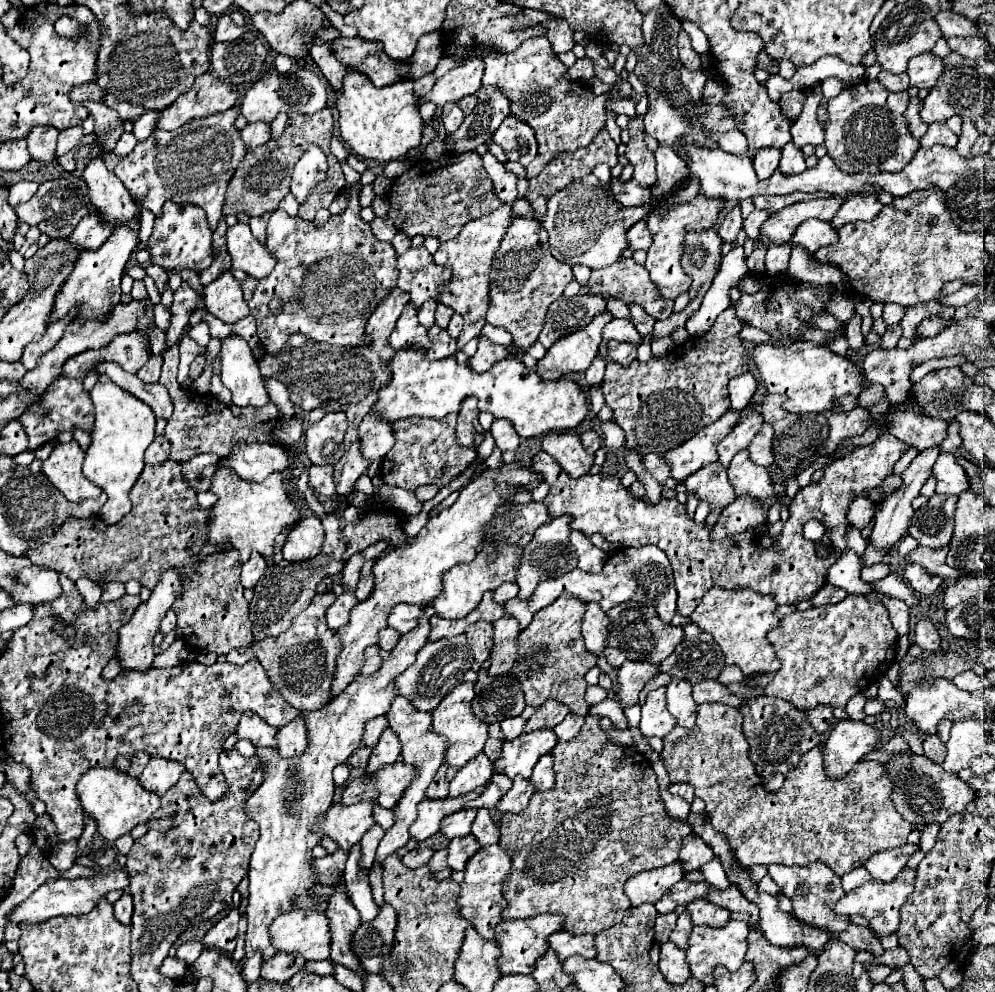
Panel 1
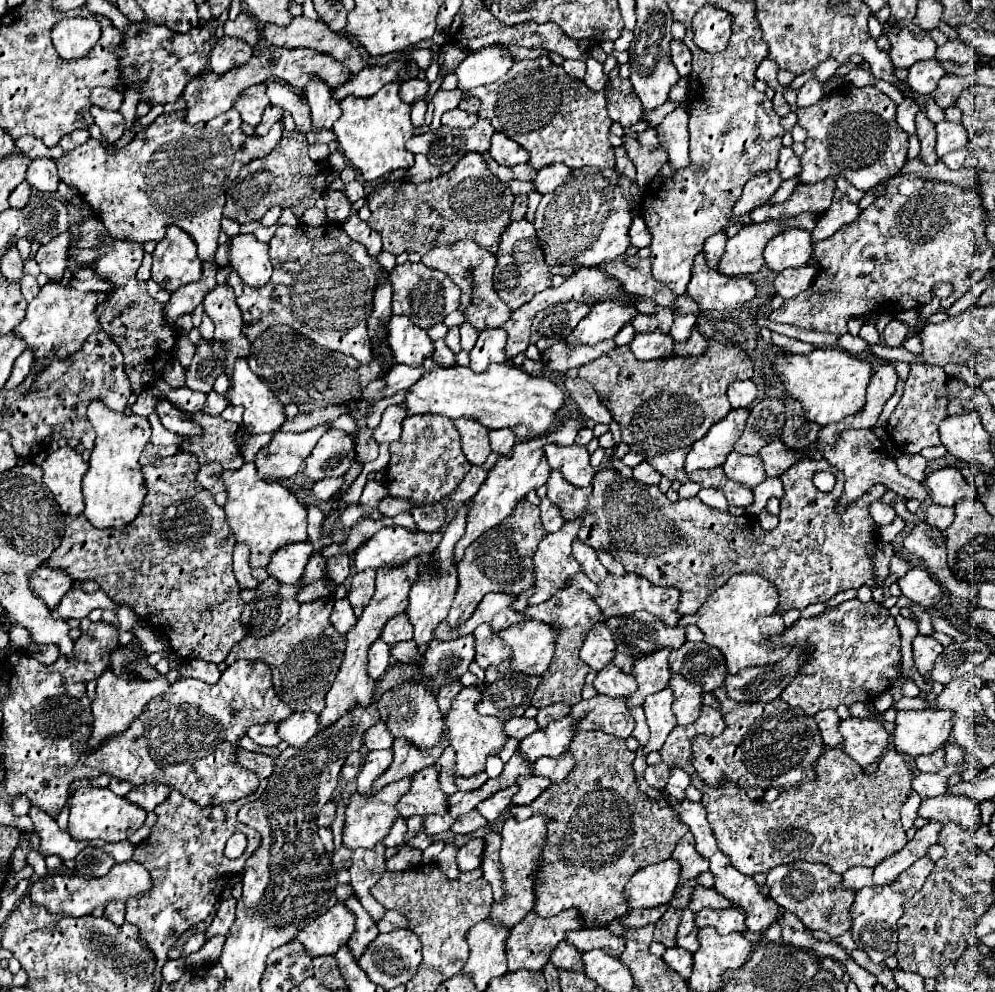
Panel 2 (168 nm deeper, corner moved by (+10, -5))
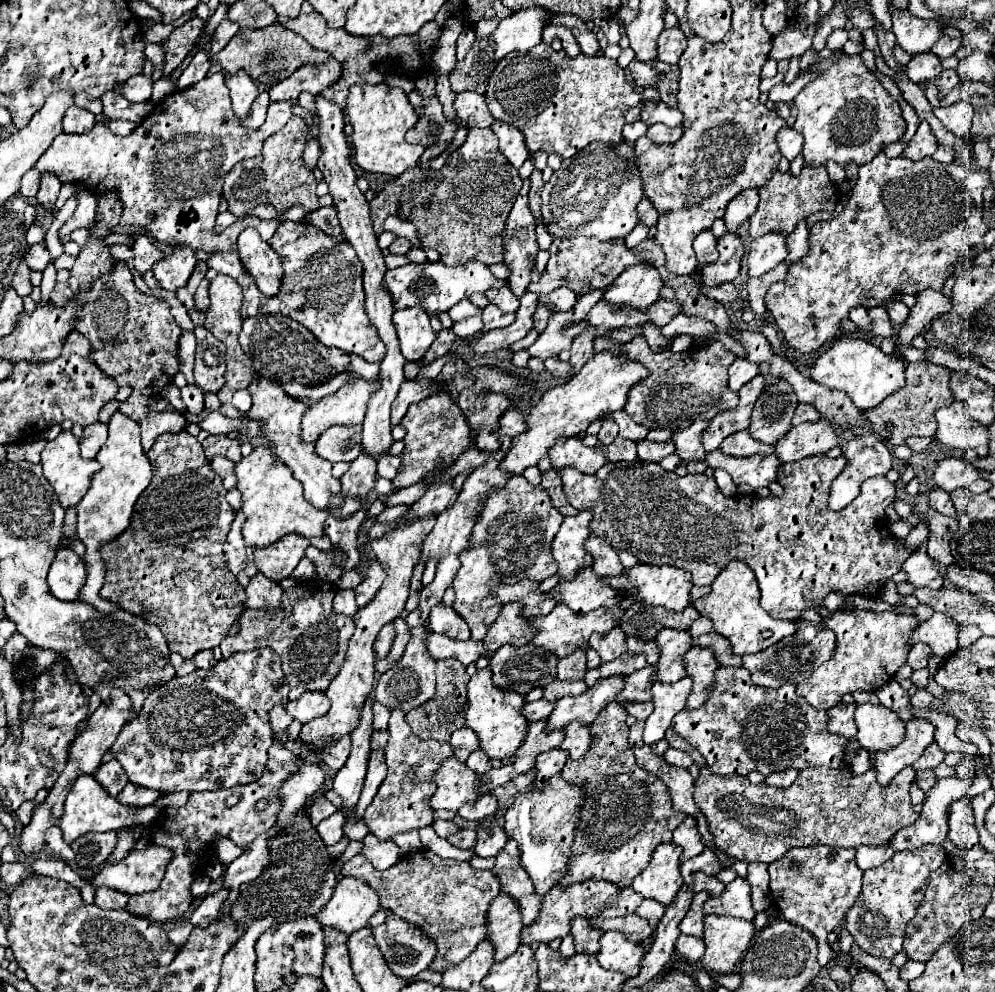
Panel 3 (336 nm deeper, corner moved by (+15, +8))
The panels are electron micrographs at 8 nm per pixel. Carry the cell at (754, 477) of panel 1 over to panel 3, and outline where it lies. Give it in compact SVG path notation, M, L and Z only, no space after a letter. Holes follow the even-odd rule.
M741 430L741 432L735 432L733 436L727 436L721 442L721 452L729 454L729 456L745 458L745 456L753 456L753 454L769 456L769 454L775 452L775 448L769 446L769 444L761 444L761 442L753 440L747 430Z

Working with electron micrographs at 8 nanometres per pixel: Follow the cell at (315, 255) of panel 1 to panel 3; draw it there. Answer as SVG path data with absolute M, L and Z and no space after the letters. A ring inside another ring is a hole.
M307 220L281 222L269 240L269 246L279 254L283 264L281 288L275 296L257 294L257 288L247 276L237 252L217 252L207 260L209 268L235 278L247 292L247 300L241 308L241 318L245 320L263 312L283 314L309 328L325 346L335 346L345 352L363 356L367 362L381 362L385 348L381 348L381 342L377 340L377 334L365 316L365 292L361 288L363 268L353 248L347 242L337 242L333 236L315 228Z

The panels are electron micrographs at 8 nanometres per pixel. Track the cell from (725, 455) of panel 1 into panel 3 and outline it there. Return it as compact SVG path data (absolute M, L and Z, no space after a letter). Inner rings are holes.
M773 380L771 384L781 384L765 388L753 406L753 416L749 424L749 434L763 444L775 444L789 428L791 416L797 402L797 396L789 384L783 380Z

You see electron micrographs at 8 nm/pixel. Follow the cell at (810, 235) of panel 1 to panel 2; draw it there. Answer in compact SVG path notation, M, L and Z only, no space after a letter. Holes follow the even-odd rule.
M804 229L778 233L764 249L764 263L772 275L778 275L788 267L802 267L808 257L812 257L812 241L810 233Z

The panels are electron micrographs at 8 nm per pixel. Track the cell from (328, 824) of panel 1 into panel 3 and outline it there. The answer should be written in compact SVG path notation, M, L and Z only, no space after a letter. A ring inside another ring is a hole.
M391 712L389 718L389 742L385 748L385 758L389 764L387 778L383 780L377 796L367 806L363 814L363 822L379 840L389 840L393 834L403 830L417 830L421 826L429 826L433 822L433 810L429 808L429 796L433 796L433 768L441 764L441 760L453 756L449 744L441 744L435 740L417 740L411 734L411 728L403 720L405 714Z

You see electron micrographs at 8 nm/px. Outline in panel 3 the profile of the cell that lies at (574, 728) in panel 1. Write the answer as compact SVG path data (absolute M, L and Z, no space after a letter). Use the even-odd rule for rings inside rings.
M645 666L639 672L633 672L625 678L625 688L617 694L615 702L625 706L629 702L649 702L651 700L651 684L649 684L649 672L653 672L653 666Z

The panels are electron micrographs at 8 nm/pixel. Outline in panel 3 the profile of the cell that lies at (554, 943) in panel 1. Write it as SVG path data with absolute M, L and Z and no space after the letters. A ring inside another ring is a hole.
M629 914L629 916L621 916L621 918L611 918L611 920L605 920L605 918L597 918L597 920L591 920L591 926L597 928L597 930L617 930L621 932L627 940L631 938L633 942L643 942L651 936L651 928L649 928L649 922L645 918L639 918L637 914Z

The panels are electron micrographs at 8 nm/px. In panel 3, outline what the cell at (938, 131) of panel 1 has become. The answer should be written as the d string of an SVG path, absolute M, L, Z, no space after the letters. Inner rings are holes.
M957 102L953 106L939 106L935 108L935 116L939 118L939 122L955 136L963 138L967 136L969 128L971 128L971 120L973 120L973 106L969 102Z

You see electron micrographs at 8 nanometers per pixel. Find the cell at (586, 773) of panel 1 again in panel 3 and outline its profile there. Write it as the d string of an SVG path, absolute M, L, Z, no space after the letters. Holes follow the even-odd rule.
M615 702L607 704L595 718L593 724L589 724L591 730L591 746L589 752L585 752L579 760L567 760L567 764L561 770L563 780L569 784L579 786L585 790L585 804L579 808L579 826L575 828L575 840L571 846L571 860L567 874L561 878L559 886L567 888L575 882L585 880L607 880L611 884L617 884L619 888L631 886L633 878L645 868L649 862L649 856L653 854L653 848L671 842L673 830L685 820L685 814L675 812L669 804L669 796L665 796L665 786L657 776L637 768L633 752L627 742L629 726L625 724L627 710Z

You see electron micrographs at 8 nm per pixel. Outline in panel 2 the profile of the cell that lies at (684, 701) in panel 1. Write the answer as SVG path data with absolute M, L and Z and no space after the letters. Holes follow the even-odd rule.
M672 675L670 687L674 689L676 701L674 701L674 715L678 719L678 725L690 725L698 719L700 707L702 707L702 685L696 681L686 679L684 675Z

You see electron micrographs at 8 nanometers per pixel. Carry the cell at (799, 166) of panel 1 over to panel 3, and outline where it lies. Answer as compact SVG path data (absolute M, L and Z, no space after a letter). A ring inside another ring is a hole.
M783 126L779 132L777 132L777 144L779 144L779 150L781 154L791 162L793 158L797 158L801 154L801 148L803 148L803 140L801 140L801 134L795 132L793 128L787 128Z

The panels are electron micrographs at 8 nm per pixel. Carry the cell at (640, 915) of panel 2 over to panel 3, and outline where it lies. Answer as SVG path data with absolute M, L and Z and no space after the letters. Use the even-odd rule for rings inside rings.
M589 880L581 884L573 884L565 890L553 886L541 900L539 916L533 924L523 926L521 930L521 944L533 944L533 942L545 942L549 944L555 938L565 938L569 934L569 922L577 916L587 918L617 918L625 914L633 914L639 904L643 902L643 896L639 892L633 892L633 888L617 888L613 884L605 884L603 880Z

